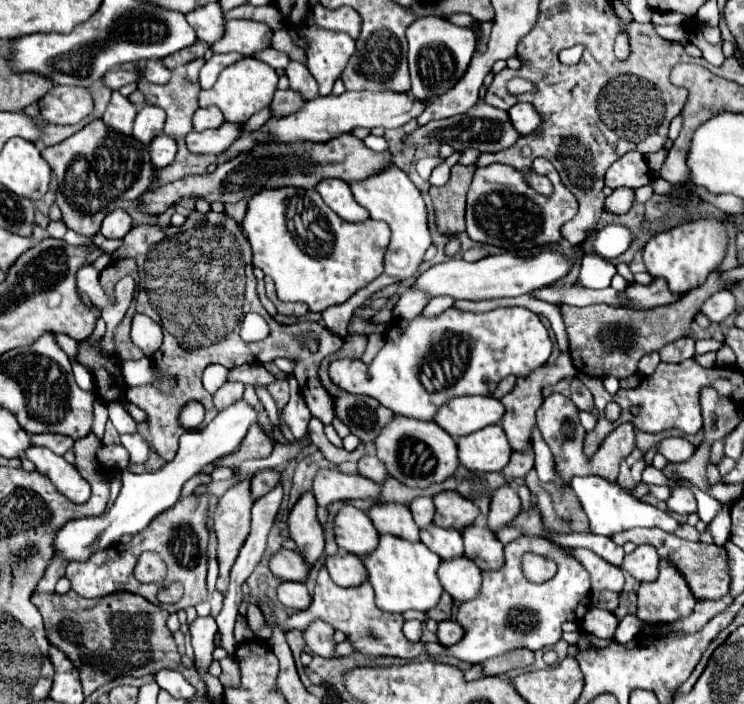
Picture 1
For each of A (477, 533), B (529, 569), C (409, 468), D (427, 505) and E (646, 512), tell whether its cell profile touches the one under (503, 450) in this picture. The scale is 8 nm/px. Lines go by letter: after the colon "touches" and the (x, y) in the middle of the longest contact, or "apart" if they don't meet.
A: apart
B: apart
C: touches (457, 451)
D: apart
E: apart

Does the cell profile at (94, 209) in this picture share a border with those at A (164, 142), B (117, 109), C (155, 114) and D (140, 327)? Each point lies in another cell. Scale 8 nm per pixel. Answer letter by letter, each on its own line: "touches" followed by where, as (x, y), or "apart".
A: touches (149, 158)
B: touches (114, 129)
C: touches (138, 141)
D: apart

